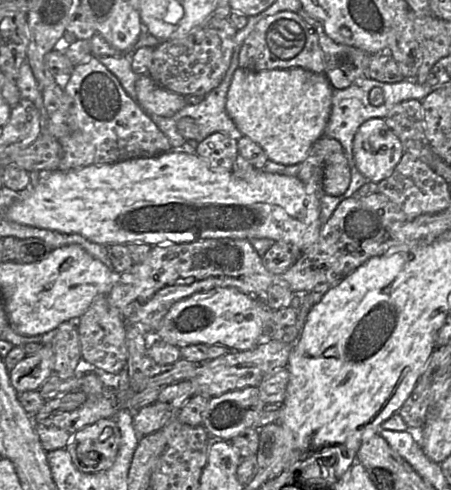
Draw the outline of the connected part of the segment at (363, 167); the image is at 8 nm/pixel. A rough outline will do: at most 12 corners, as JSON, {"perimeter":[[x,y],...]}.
{"perimeter":[[384,119],[356,131],[359,172],[379,183],[399,163],[403,146]]}

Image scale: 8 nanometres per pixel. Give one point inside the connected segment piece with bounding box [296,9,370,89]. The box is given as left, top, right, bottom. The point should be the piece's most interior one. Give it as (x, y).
(343, 64)

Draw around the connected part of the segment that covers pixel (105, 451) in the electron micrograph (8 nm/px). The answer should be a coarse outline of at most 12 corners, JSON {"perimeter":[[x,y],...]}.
{"perimeter":[[114,418],[78,430],[65,449],[77,470],[106,471],[120,431]]}

